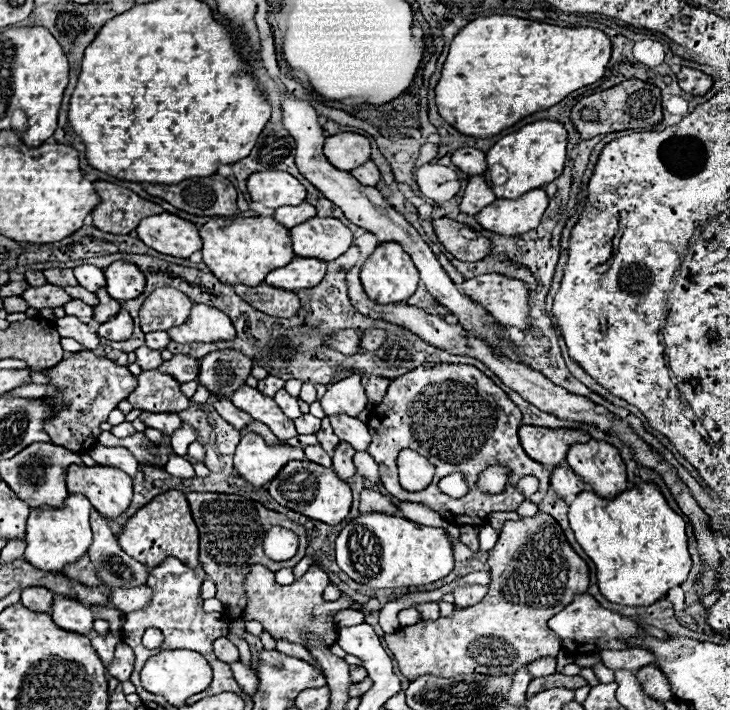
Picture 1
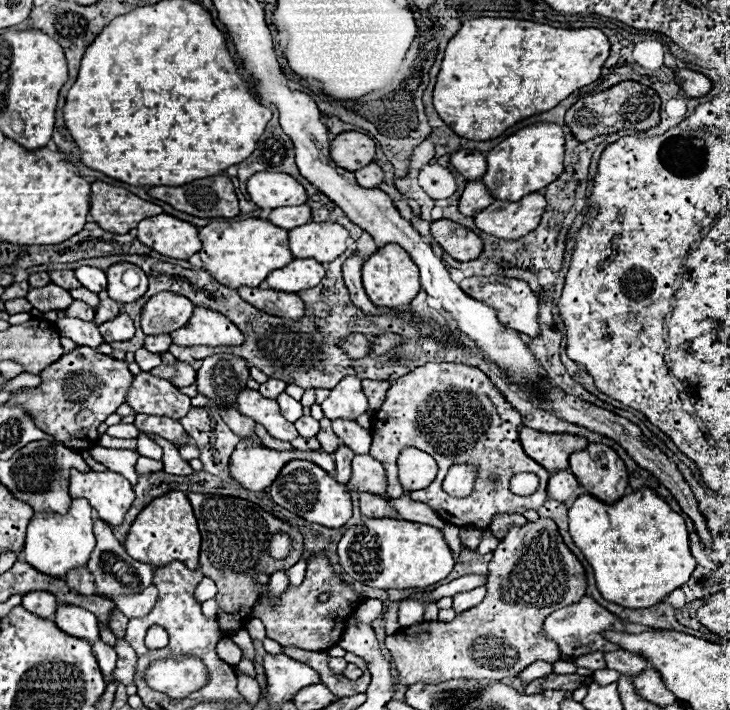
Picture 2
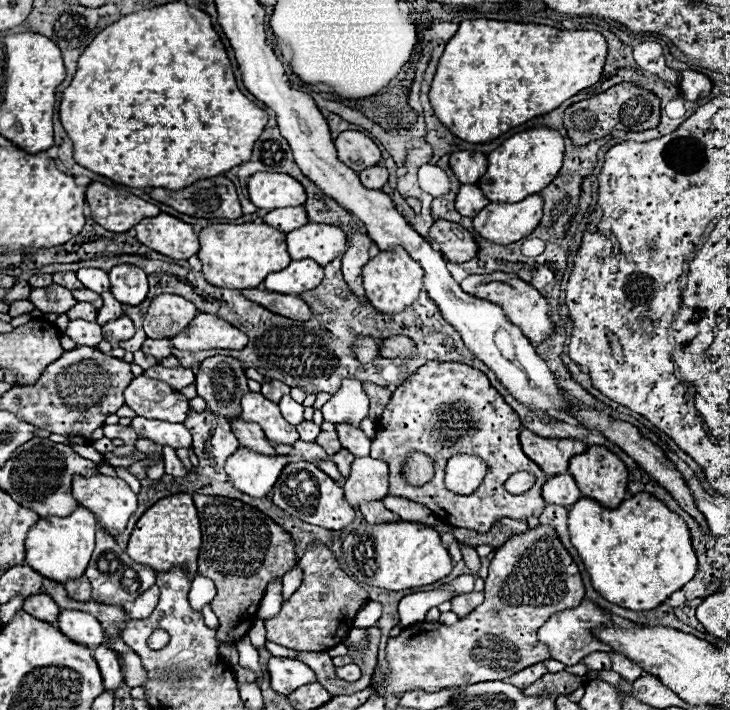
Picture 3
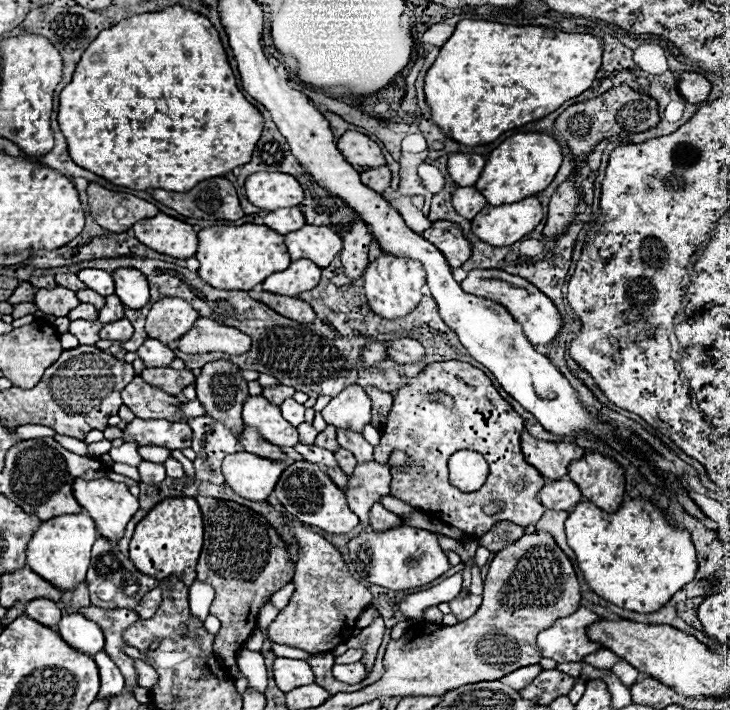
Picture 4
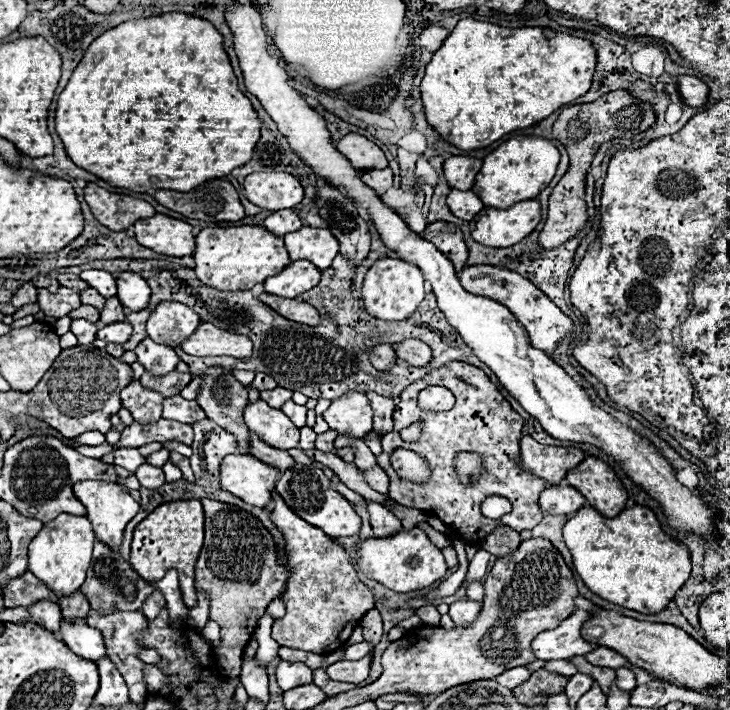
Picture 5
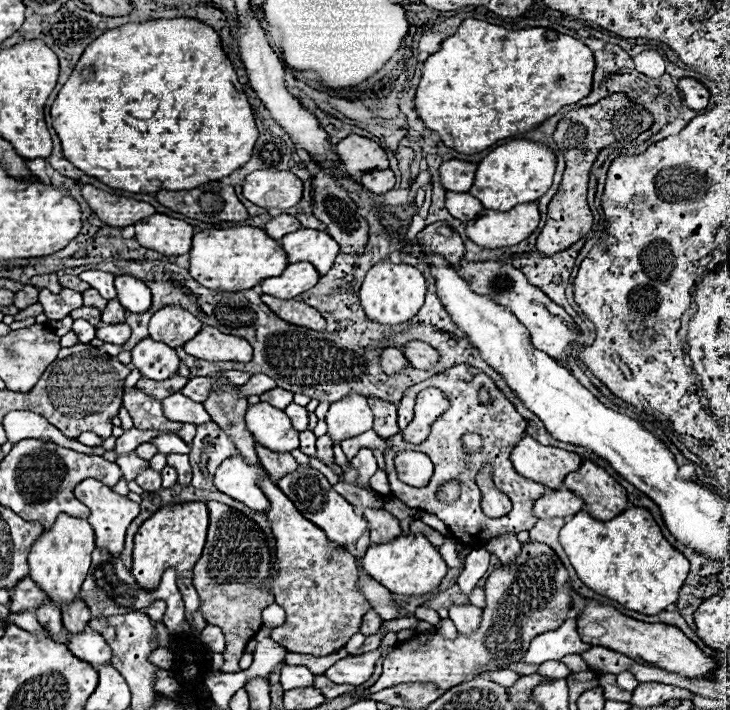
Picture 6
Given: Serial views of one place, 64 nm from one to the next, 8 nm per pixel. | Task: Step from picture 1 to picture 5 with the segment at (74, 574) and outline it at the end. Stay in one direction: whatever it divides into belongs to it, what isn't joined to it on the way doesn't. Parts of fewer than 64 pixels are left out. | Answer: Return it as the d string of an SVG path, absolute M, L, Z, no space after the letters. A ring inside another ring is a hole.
M82 590L74 592L72 596L62 596L58 600L60 608L62 608L62 616L66 620L72 620L72 618L86 618L88 610L90 610L90 604L86 600L86 596L82 594Z

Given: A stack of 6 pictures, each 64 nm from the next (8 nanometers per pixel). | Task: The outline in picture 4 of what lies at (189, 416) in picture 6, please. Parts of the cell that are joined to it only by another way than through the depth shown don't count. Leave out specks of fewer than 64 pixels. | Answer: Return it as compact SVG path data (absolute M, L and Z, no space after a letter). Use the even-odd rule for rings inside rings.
M188 400L182 404L182 414L186 416L202 416L204 414L204 406L198 400Z

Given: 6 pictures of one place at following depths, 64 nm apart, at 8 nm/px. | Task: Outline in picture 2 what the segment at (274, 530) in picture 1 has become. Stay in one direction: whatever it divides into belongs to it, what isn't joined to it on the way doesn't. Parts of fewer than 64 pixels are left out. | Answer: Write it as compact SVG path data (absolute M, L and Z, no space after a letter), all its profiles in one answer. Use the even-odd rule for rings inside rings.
M276 532L268 544L268 550L274 558L286 557L292 549L292 538L286 532Z

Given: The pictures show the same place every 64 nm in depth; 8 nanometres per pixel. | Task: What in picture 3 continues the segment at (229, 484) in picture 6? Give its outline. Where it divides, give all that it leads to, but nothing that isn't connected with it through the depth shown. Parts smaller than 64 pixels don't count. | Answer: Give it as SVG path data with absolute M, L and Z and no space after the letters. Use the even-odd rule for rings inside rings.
M240 446L226 460L226 472L232 486L236 486L240 492L254 498L264 498L272 490L276 476L280 476L280 472L284 470L284 464L290 464L292 460L296 460L296 456L298 452L286 456L266 456Z

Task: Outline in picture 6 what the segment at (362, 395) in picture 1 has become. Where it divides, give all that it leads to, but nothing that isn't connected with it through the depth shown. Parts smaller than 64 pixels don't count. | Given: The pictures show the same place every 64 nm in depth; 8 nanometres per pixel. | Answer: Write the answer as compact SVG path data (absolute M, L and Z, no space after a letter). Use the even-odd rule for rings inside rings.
M350 394L342 400L330 404L326 414L328 434L334 442L342 442L346 438L354 438L372 428L372 410L364 396Z

